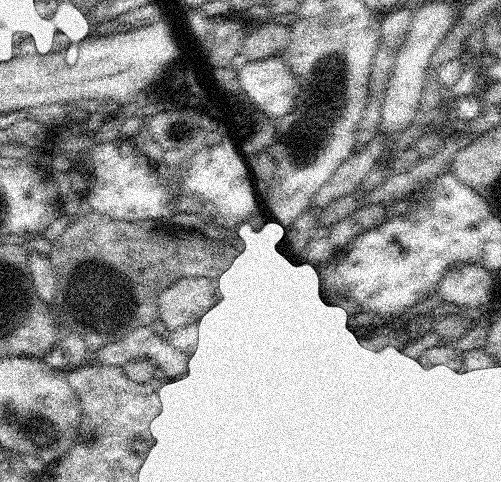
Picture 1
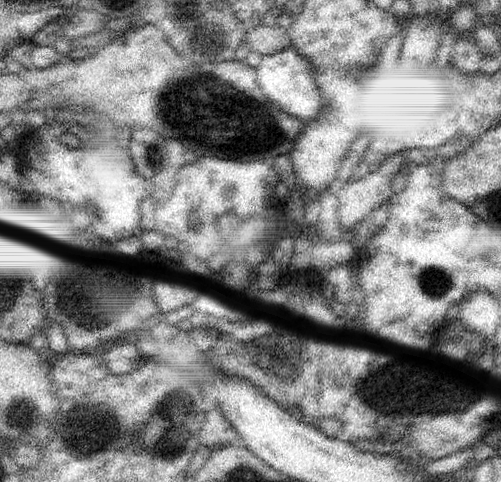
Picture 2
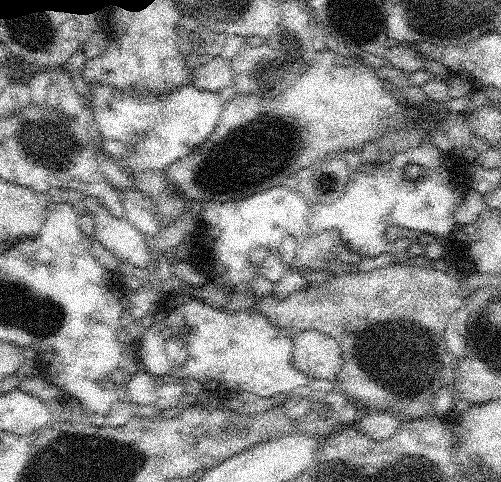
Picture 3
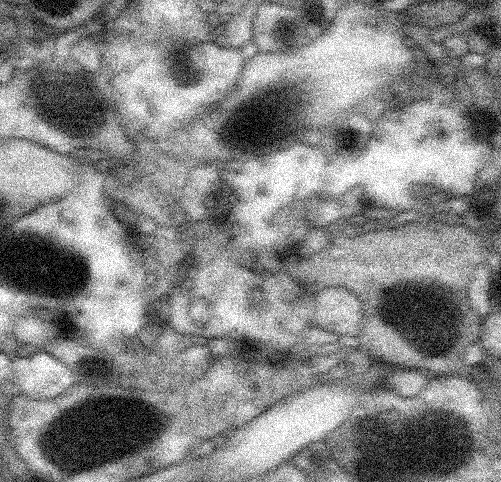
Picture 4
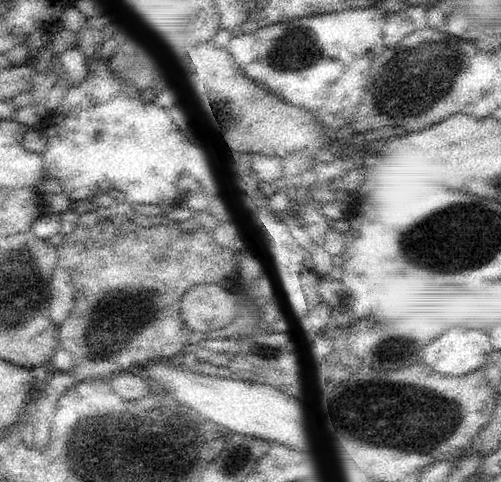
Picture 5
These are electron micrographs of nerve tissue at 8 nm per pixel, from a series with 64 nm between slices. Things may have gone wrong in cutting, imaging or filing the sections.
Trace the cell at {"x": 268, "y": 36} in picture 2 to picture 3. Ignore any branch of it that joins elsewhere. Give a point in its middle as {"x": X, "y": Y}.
{"x": 215, "y": 75}

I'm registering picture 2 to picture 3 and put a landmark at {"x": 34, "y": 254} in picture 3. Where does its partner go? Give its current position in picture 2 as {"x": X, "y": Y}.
{"x": 447, "y": 217}

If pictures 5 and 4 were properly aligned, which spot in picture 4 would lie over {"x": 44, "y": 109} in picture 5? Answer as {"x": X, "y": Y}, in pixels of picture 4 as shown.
{"x": 493, "y": 107}

